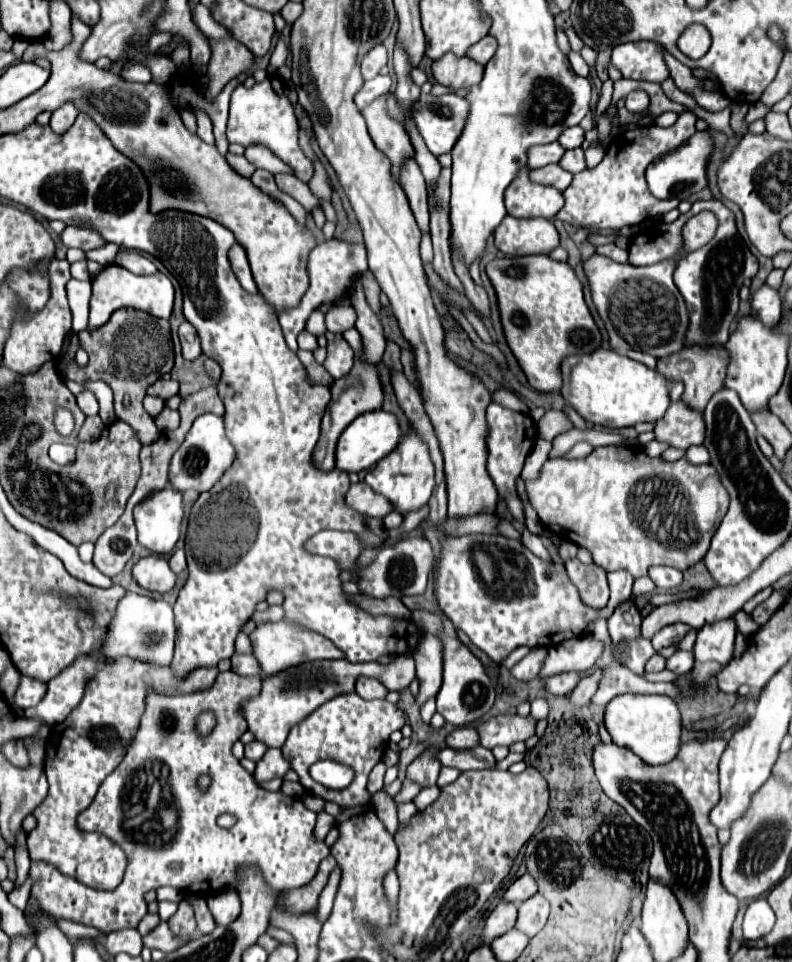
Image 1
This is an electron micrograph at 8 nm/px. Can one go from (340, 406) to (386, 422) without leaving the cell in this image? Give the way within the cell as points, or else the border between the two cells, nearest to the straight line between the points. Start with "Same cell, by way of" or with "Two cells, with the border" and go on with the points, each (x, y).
Two cells, with the border (336, 466), (336, 448), (343, 431), (363, 413), (382, 409)

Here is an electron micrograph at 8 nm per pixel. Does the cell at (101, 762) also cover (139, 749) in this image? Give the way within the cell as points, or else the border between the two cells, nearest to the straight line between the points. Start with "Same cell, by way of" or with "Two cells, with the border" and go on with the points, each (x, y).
Two cells, with the border (81, 813), (94, 801), (101, 783), (123, 761), (131, 741), (137, 734), (140, 720), (145, 710), (145, 699), (147, 696)

